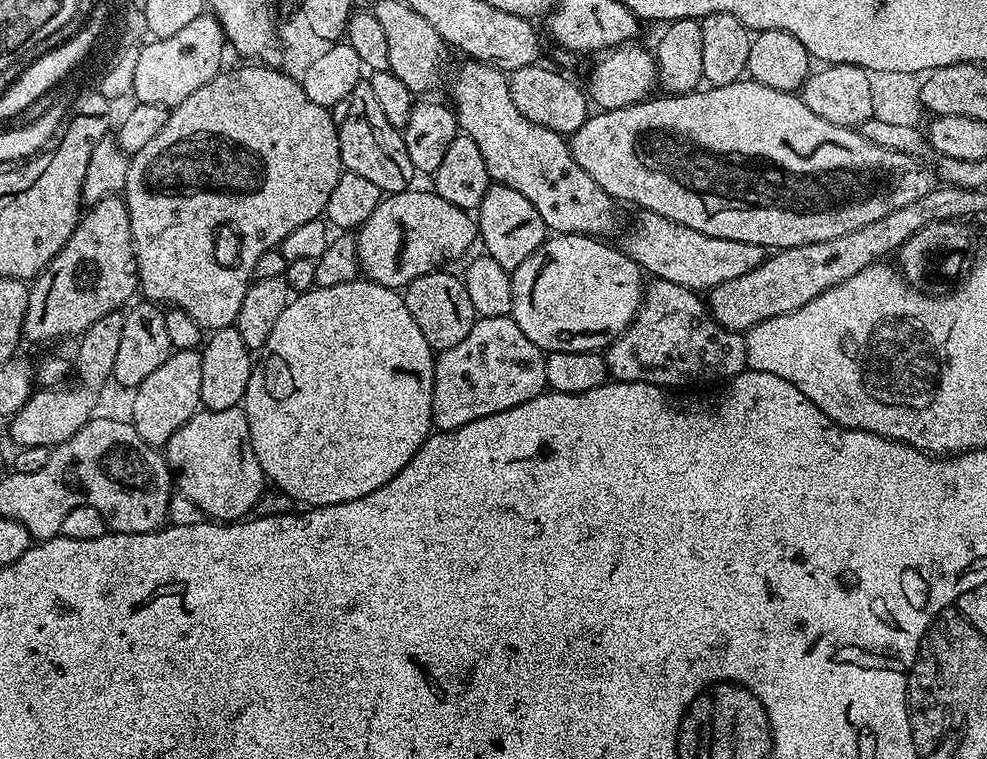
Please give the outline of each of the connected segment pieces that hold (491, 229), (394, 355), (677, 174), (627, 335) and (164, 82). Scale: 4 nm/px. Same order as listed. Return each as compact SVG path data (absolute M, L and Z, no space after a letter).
M489 183L486 194L482 198L478 209L478 240L484 243L483 251L498 266L502 266L507 272L514 271L538 246L542 246L550 229L542 222L542 214L534 210L533 204L529 202L523 194L518 194L518 190L510 190L510 186Z
M345 285L315 287L289 300L278 322L274 322L274 330L270 330L263 348L259 349L258 359L252 365L250 382L246 386L246 394L242 401L252 449L258 458L258 466L262 466L265 481L271 487L273 484L274 487L281 488L290 499L304 504L300 506L325 508L366 498L366 494L386 486L390 478L398 475L402 466L406 466L406 462L414 458L414 454L423 446L434 428L432 422L432 387L436 369L434 353L426 338L422 338L422 330L418 330L414 318L410 318L410 310L406 310L403 295L395 288L382 285L367 286L368 288L354 287Z
M741 78L721 88L708 86L694 92L658 96L621 108L593 111L587 122L570 137L574 162L578 162L578 166L582 166L582 170L586 170L586 174L590 174L590 178L594 178L594 182L598 182L598 186L602 186L602 190L606 190L606 194L610 194L613 200L637 204L637 209L662 214L662 218L670 218L707 236L730 238L734 242L754 242L762 245L765 250L826 242L830 238L838 238L838 234L850 234L850 230L858 230L870 222L878 222L878 218L886 218L886 214L902 210L902 206L910 206L910 202L918 202L918 198L925 197L927 192L938 184L933 169L927 163L910 154L886 150L886 146L874 146L874 142L867 140L856 128L834 126L834 122L818 118L818 114L814 114L814 110L810 110L810 106L806 106L806 102L800 99L796 92L770 90L770 86L762 86L751 78Z
M657 279L645 287L642 307L637 310L632 324L606 349L603 357L613 381L646 382L669 390L688 390L684 388L691 384L712 384L715 380L727 382L748 368L744 336L717 324L699 291Z
M205 14L194 18L178 34L170 34L165 40L153 39L135 53L132 64L132 92L135 103L153 104L169 110L176 108L194 90L202 90L206 82L213 80L222 71L220 59L226 52L224 31L215 16Z

